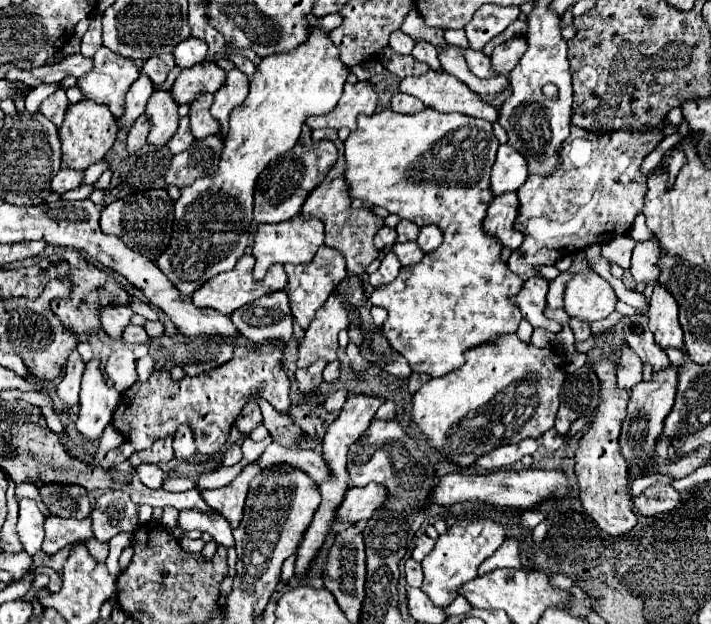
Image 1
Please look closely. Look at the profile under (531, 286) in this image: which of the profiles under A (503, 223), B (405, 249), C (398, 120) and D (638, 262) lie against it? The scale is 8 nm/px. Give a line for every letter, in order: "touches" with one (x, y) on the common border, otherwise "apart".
A: apart
B: apart
C: touches (515, 303)
D: apart

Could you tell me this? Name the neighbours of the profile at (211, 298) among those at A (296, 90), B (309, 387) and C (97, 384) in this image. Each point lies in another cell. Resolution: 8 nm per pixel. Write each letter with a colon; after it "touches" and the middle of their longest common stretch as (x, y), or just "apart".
A: touches (217, 275)
B: apart
C: apart

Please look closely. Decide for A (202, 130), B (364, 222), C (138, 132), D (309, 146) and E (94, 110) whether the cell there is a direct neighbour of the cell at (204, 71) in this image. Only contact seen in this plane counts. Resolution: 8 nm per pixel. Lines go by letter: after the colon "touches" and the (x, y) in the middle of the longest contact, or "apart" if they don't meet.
A: touches (201, 95)
B: apart
C: apart
D: apart
E: apart

